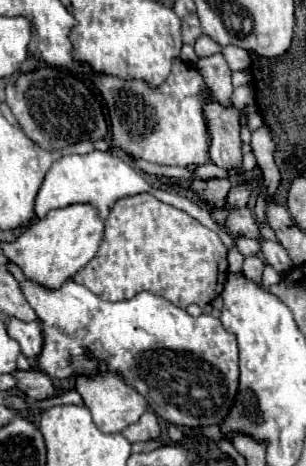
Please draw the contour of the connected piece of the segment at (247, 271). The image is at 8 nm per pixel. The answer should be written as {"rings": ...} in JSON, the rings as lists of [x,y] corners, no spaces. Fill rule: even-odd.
{"rings":[[[251,255],[251,257],[245,257],[245,263],[243,263],[243,275],[253,279],[253,281],[261,281],[261,273],[263,273],[263,259],[257,257],[257,255]]]}

